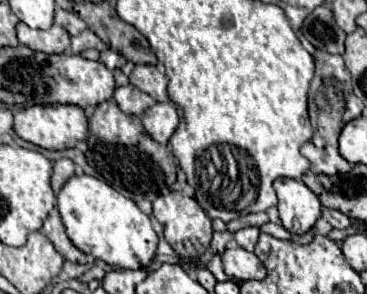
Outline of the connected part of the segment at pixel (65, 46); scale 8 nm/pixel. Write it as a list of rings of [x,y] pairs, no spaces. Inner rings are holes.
[[[25,23],[17,25],[19,43],[33,47],[33,51],[45,53],[67,53],[69,51],[69,33],[61,25],[53,25],[47,31],[37,31],[27,27]]]

